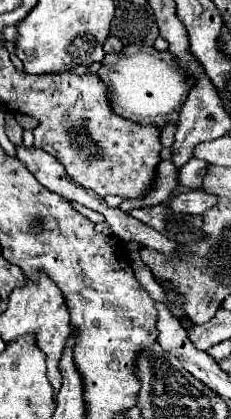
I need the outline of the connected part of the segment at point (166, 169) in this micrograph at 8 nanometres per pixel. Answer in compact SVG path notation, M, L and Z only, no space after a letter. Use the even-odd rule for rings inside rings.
M160 161L158 165L158 175L154 181L154 189L144 197L136 201L124 201L120 205L122 211L130 211L134 207L146 207L146 205L156 205L156 203L166 203L170 193L178 187L178 167L172 161Z

